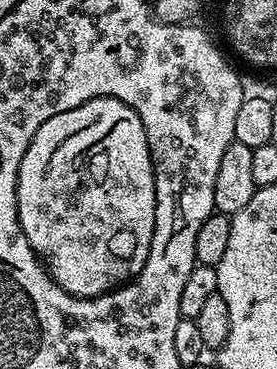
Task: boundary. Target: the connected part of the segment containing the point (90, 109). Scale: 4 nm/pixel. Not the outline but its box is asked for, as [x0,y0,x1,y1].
[18,98,156,298]

